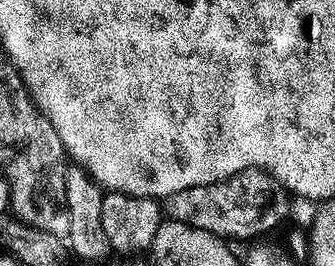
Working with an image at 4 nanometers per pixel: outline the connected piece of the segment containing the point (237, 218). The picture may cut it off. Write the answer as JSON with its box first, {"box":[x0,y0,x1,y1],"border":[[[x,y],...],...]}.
{"box":[163,168,290,241],"border":[[[248,168],[207,186],[191,186],[164,197],[163,212],[175,222],[207,230],[226,241],[249,240],[269,232],[289,212],[290,193],[258,168]]]}

